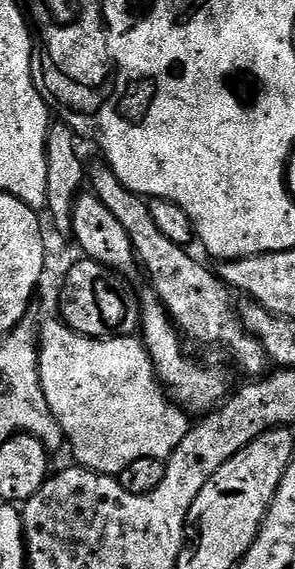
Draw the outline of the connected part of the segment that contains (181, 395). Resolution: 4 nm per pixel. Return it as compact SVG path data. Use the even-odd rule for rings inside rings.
M155 290L147 291L146 295L140 296L139 335L149 350L153 367L157 370L158 380L161 386L167 389L172 402L188 412L190 416L208 416L230 394L229 379L219 368L208 367L197 359L189 359L188 353L185 352L186 344L183 342L183 336L178 331L177 324L173 322L172 316L169 315L169 310L161 303L161 298Z

